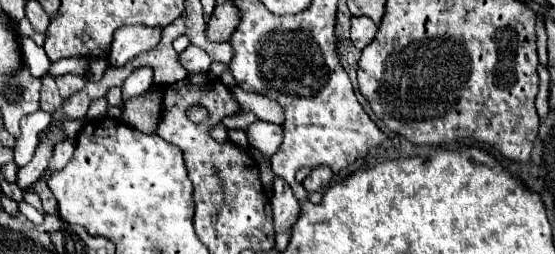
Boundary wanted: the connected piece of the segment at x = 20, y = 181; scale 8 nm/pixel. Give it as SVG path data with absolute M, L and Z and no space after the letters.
M60 129L52 131L52 133L38 145L38 149L36 149L36 153L34 153L34 159L32 159L26 167L20 167L20 169L18 169L18 173L16 173L16 185L18 185L22 191L30 189L30 185L34 185L34 183L40 179L42 171L44 171L46 165L48 165L50 155L52 155L52 147L54 147L58 141L62 141L62 131L60 131Z

